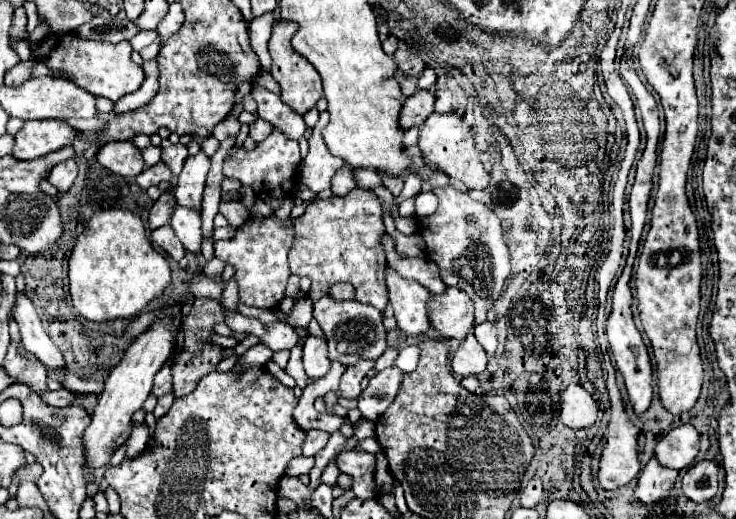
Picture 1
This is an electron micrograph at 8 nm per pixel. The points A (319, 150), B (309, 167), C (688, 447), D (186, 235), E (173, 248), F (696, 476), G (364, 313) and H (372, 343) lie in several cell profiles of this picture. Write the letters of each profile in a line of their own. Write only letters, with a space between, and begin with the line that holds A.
A B
C
D
E
F
G H

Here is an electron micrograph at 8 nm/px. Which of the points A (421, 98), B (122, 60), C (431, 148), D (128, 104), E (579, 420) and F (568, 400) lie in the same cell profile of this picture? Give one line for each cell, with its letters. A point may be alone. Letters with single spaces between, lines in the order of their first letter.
A
B
C
D
E F

